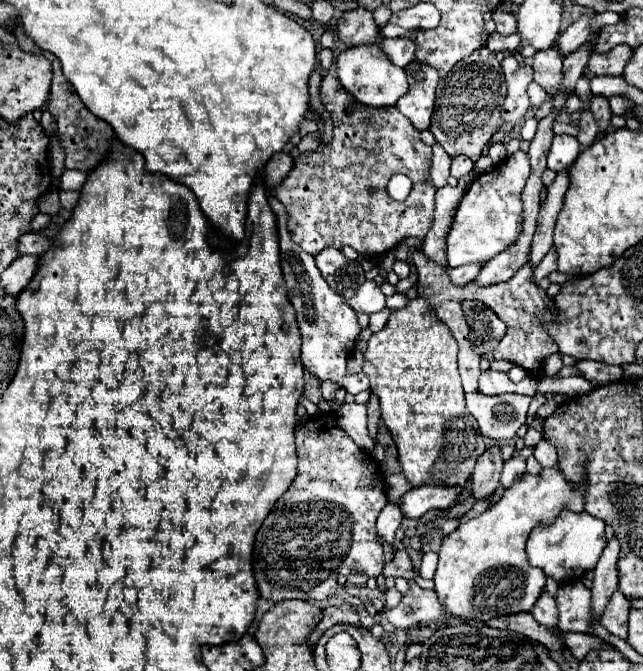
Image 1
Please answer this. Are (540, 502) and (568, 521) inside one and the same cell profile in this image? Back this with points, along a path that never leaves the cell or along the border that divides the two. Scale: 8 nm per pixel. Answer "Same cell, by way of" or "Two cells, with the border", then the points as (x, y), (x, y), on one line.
Two cells, with the border (530, 561), (526, 552), (526, 542), (537, 527), (548, 527), (554, 524), (564, 508), (571, 509), (571, 511), (584, 511)

